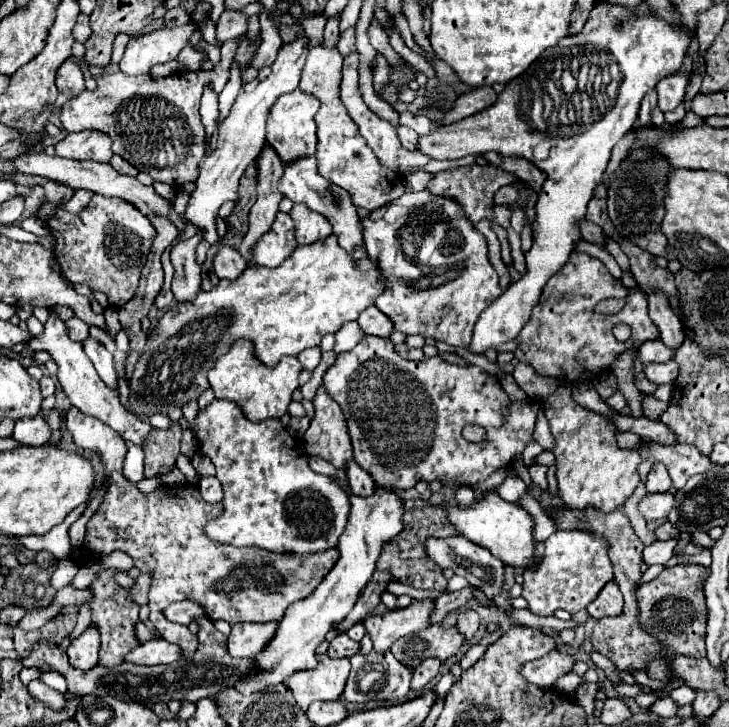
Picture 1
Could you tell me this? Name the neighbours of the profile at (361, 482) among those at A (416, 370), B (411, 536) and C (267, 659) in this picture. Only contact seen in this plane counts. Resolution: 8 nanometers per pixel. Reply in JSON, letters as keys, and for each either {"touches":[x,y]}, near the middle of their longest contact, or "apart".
{"A":{"touches":[366,471]},"B":"apart","C":{"touches":[363,496]}}

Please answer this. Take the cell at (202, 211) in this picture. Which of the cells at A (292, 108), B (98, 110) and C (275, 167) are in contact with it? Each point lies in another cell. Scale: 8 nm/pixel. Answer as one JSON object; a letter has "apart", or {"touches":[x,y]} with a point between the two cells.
{"A":{"touches":[269,111]},"B":{"touches":[199,169]},"C":{"touches":[260,151]}}

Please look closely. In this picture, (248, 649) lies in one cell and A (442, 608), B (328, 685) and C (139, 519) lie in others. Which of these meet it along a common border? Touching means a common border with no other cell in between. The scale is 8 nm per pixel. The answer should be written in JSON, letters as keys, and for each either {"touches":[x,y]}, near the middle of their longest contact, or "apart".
{"A":"apart","B":"apart","C":{"touches":[254,622]}}

